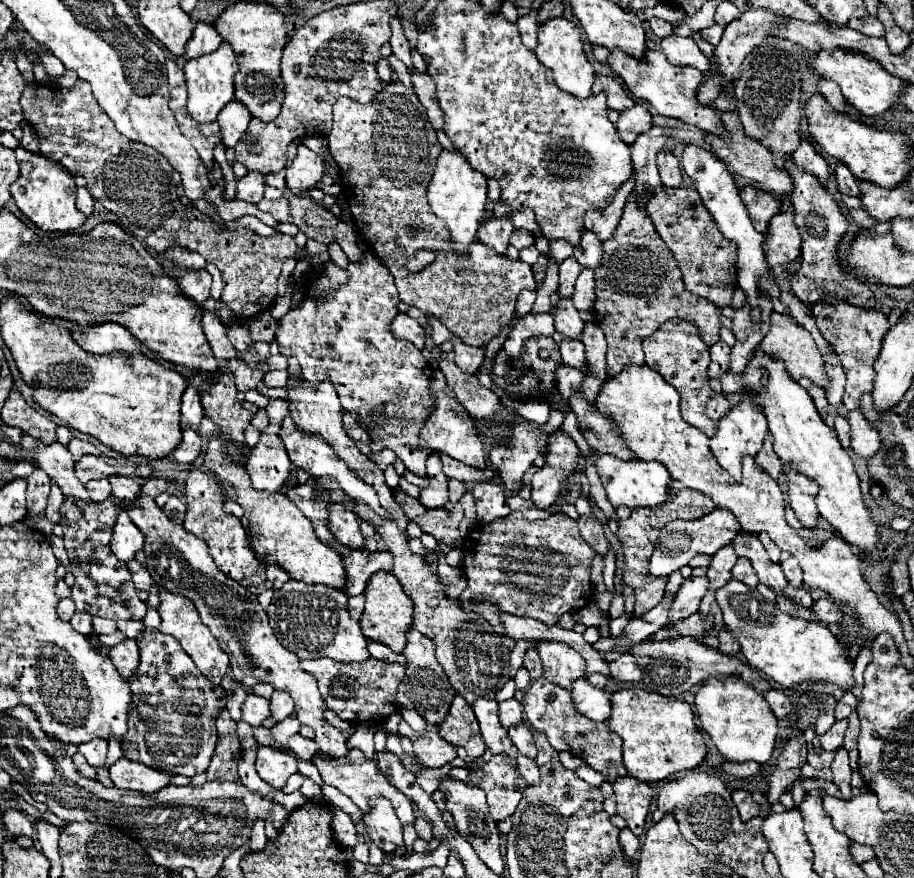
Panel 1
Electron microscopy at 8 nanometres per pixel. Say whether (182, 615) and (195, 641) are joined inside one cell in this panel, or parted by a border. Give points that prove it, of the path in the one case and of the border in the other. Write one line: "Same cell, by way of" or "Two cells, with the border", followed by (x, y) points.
Same cell, by way of (187, 628)

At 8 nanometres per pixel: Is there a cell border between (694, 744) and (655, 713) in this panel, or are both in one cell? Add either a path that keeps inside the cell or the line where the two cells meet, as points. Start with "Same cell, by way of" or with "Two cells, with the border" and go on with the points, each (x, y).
Same cell, by way of (672, 734)

